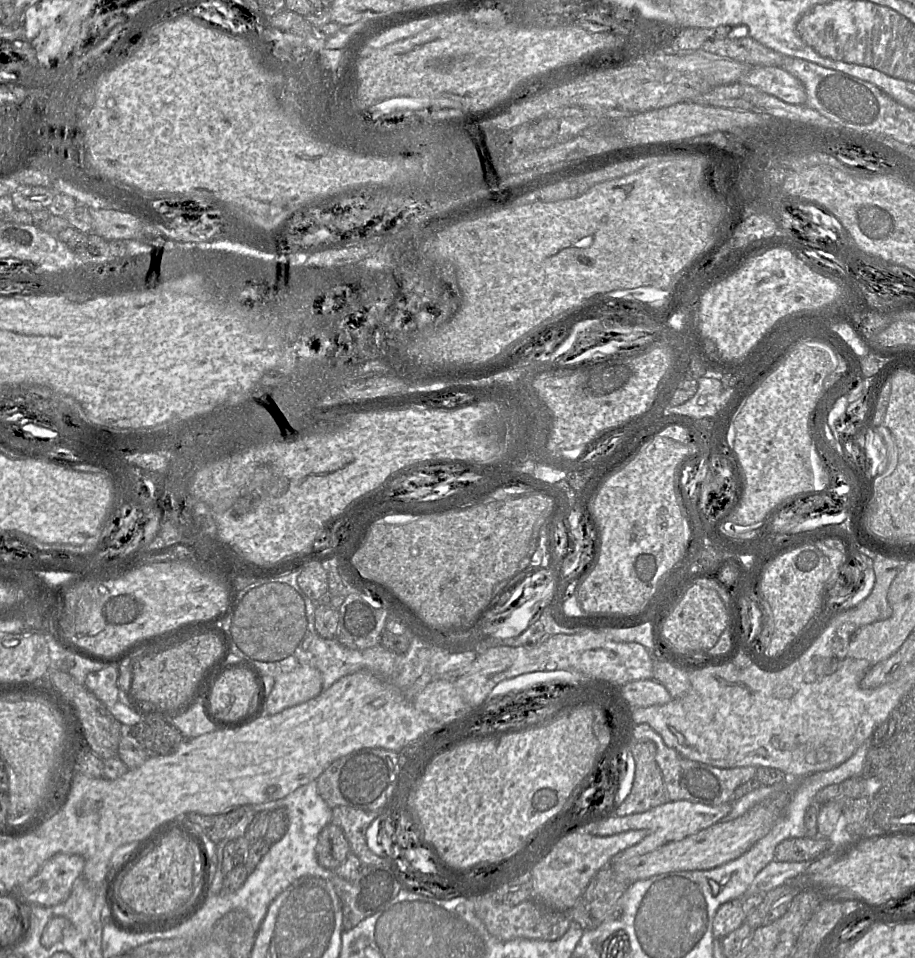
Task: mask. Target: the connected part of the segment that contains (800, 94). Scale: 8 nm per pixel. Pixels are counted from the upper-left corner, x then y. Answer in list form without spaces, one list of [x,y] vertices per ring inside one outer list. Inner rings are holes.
[[[754,66],[738,83],[754,86],[790,104],[806,103],[807,93],[802,82],[781,67]]]

